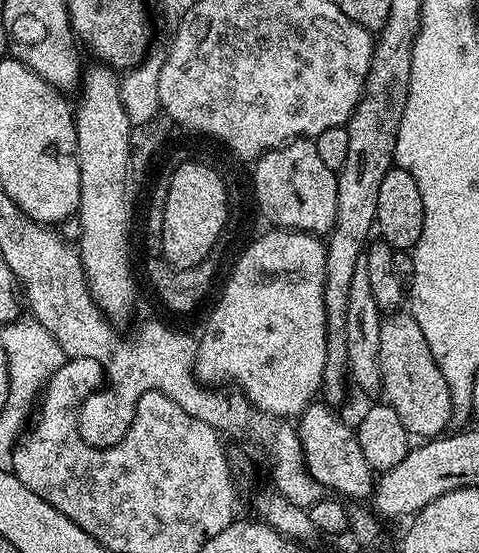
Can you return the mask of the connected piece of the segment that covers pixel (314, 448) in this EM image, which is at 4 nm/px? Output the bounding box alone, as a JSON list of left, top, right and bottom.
[296,402,376,502]

